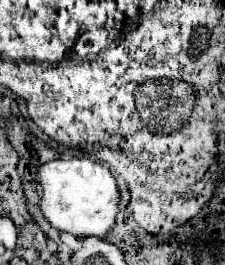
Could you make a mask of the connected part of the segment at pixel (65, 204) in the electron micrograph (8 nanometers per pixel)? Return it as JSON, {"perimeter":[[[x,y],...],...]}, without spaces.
{"perimeter":[[[87,157],[55,159],[39,167],[39,193],[41,211],[47,221],[65,233],[75,237],[97,237],[107,239],[115,227],[115,219],[121,211],[121,193],[113,173]]]}

